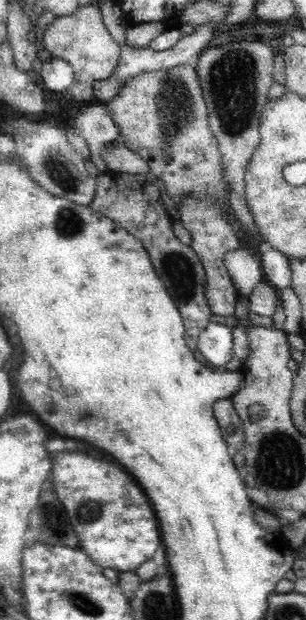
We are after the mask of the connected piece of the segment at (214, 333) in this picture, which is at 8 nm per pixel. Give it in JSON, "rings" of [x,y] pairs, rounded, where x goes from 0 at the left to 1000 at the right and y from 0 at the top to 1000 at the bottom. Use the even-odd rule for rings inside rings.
{"rings":[[[686,519],[654,539],[647,565],[680,581],[686,594],[732,594],[739,584],[752,584],[771,574],[758,529]]]}

